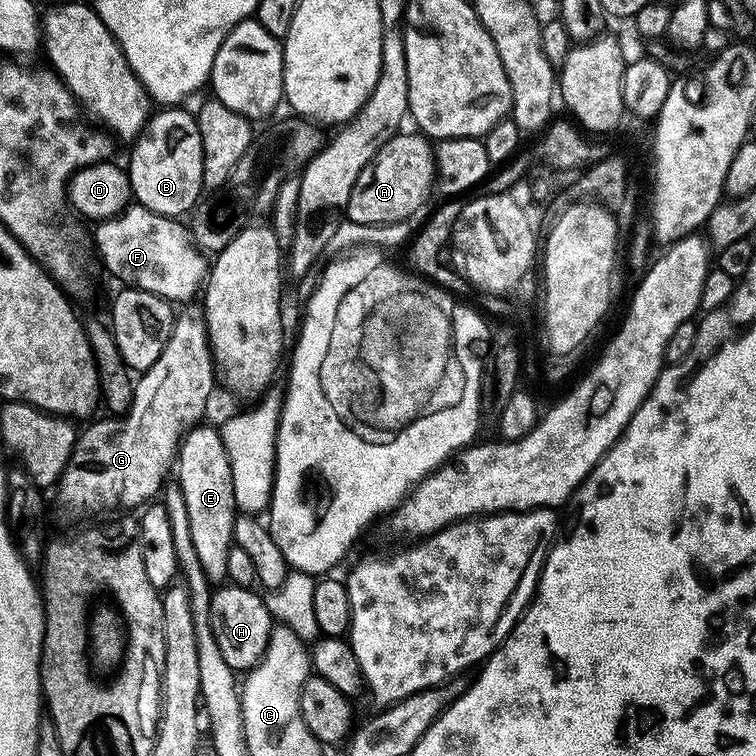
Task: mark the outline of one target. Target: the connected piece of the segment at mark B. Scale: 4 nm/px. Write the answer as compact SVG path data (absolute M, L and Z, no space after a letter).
M168 106L160 113L153 115L145 123L139 136L135 137L132 148L132 157L126 163L128 181L132 187L132 194L135 203L144 208L149 208L152 212L157 212L160 216L170 216L173 218L183 217L195 209L201 199L200 192L205 191L204 179L202 178L202 134L196 125L196 117L190 111L183 112L183 107Z

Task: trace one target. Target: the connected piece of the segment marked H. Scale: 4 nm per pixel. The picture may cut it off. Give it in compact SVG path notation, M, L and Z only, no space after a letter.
M228 582L217 587L209 598L209 620L215 642L222 652L222 658L236 674L255 668L264 656L271 635L274 619L264 604L264 597L252 588L240 588Z

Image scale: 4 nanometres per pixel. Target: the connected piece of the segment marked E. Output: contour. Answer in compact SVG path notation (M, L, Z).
M195 426L196 464L186 460L186 474L194 474L194 484L178 480L181 493L185 498L186 514L189 515L190 536L194 550L197 551L201 570L209 581L223 581L228 575L226 558L228 551L234 547L233 532L238 515L236 505L236 483L232 475L232 463L228 451L224 449L223 440L215 427Z

